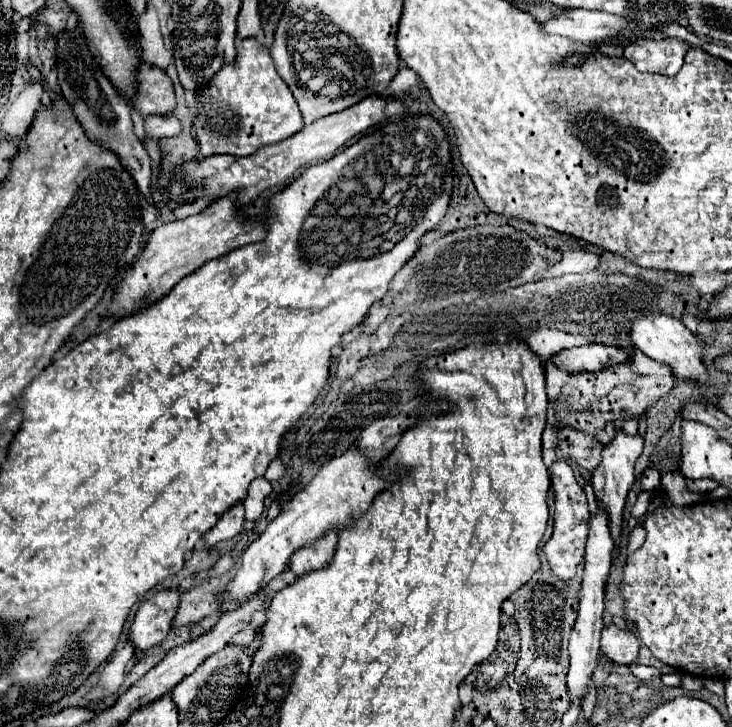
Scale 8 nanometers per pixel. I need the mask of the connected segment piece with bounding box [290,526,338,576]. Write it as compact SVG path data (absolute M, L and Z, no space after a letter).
M332 526L328 530L328 534L324 534L324 538L320 538L320 542L314 542L312 546L302 546L300 550L296 550L296 554L292 554L292 558L290 558L290 570L296 576L302 576L304 572L328 566L332 560L332 554L334 554L336 536L338 536L336 526Z

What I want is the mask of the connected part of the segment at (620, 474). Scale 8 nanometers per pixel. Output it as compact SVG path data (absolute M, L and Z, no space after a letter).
M618 430L612 438L610 444L606 444L602 448L602 460L600 466L594 470L592 474L592 486L596 492L596 498L604 504L604 508L610 514L610 530L614 536L614 542L620 542L620 524L622 524L622 510L624 510L624 502L626 502L626 494L634 482L634 462L636 458L642 454L644 448L644 436L640 434L626 434L624 430Z

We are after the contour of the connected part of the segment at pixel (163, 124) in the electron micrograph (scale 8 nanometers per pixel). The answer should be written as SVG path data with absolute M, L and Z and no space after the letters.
M144 118L144 128L148 136L178 136L182 124L178 118Z

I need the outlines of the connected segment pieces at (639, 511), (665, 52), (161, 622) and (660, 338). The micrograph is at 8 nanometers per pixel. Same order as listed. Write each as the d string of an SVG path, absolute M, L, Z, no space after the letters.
M643 491L639 494L635 504L632 507L631 515L641 518L647 511L649 504L654 499L654 492Z
M662 38L660 42L638 40L624 46L624 58L628 58L642 72L656 72L662 76L674 76L684 62L688 50L692 50L688 42L680 38Z
M164 588L140 604L130 626L130 640L134 640L136 650L148 650L166 638L180 596L182 592L178 588Z
M660 312L636 314L630 320L630 338L632 338L632 344L644 356L648 356L656 362L668 364L676 376L706 382L708 374L706 374L704 364L702 364L702 346L704 346L704 342L700 342L678 318L672 318L670 314L660 314Z

